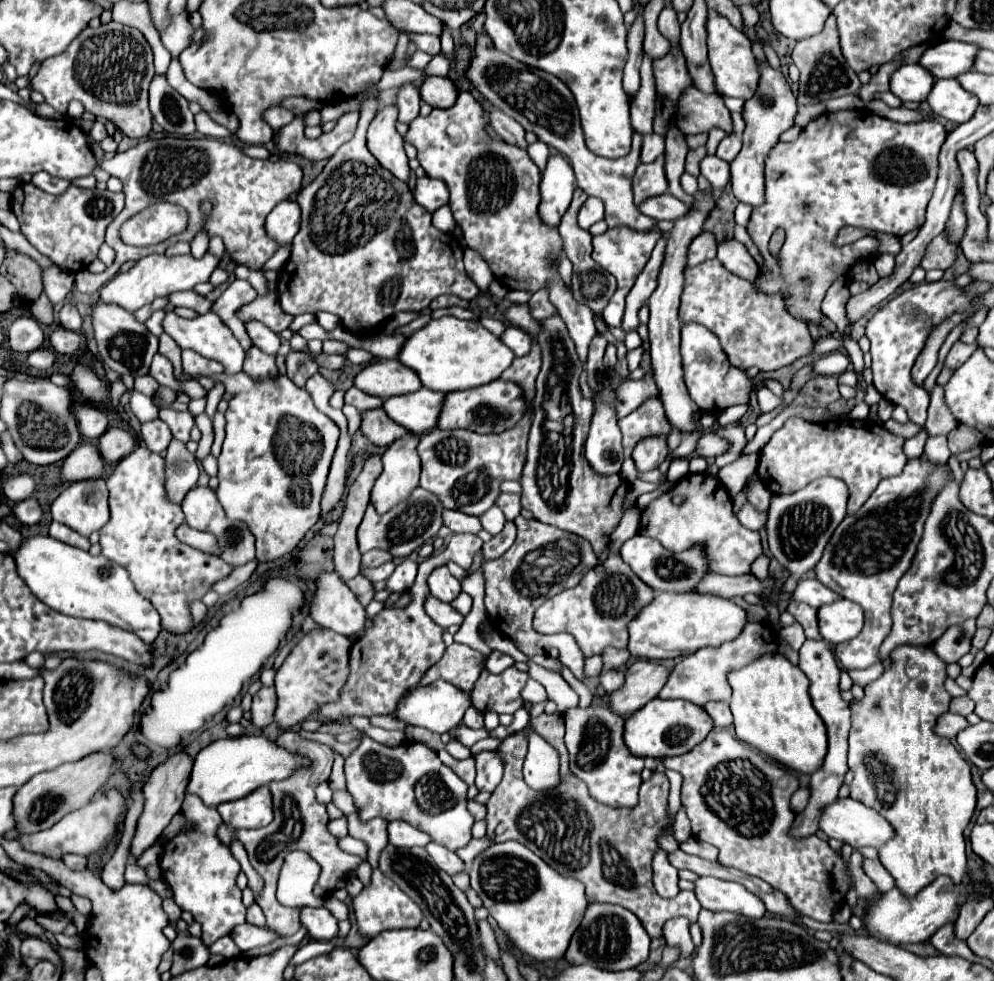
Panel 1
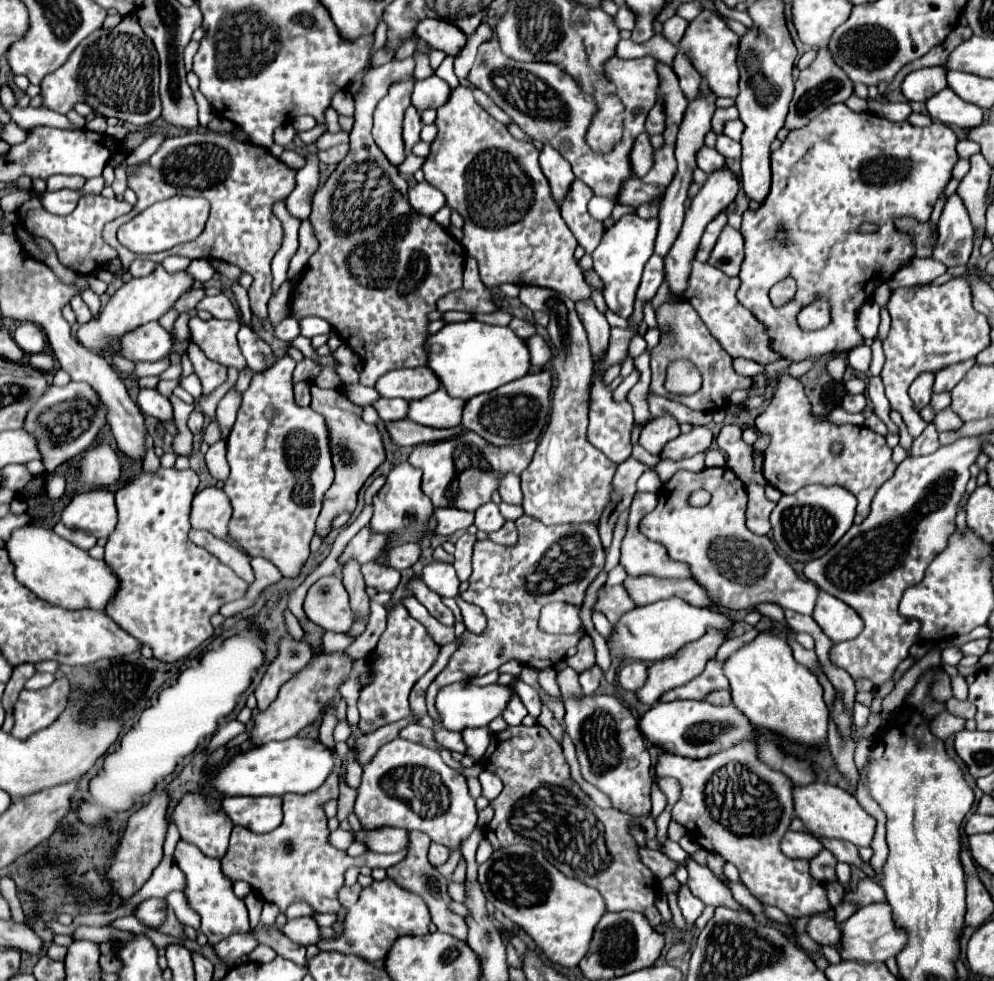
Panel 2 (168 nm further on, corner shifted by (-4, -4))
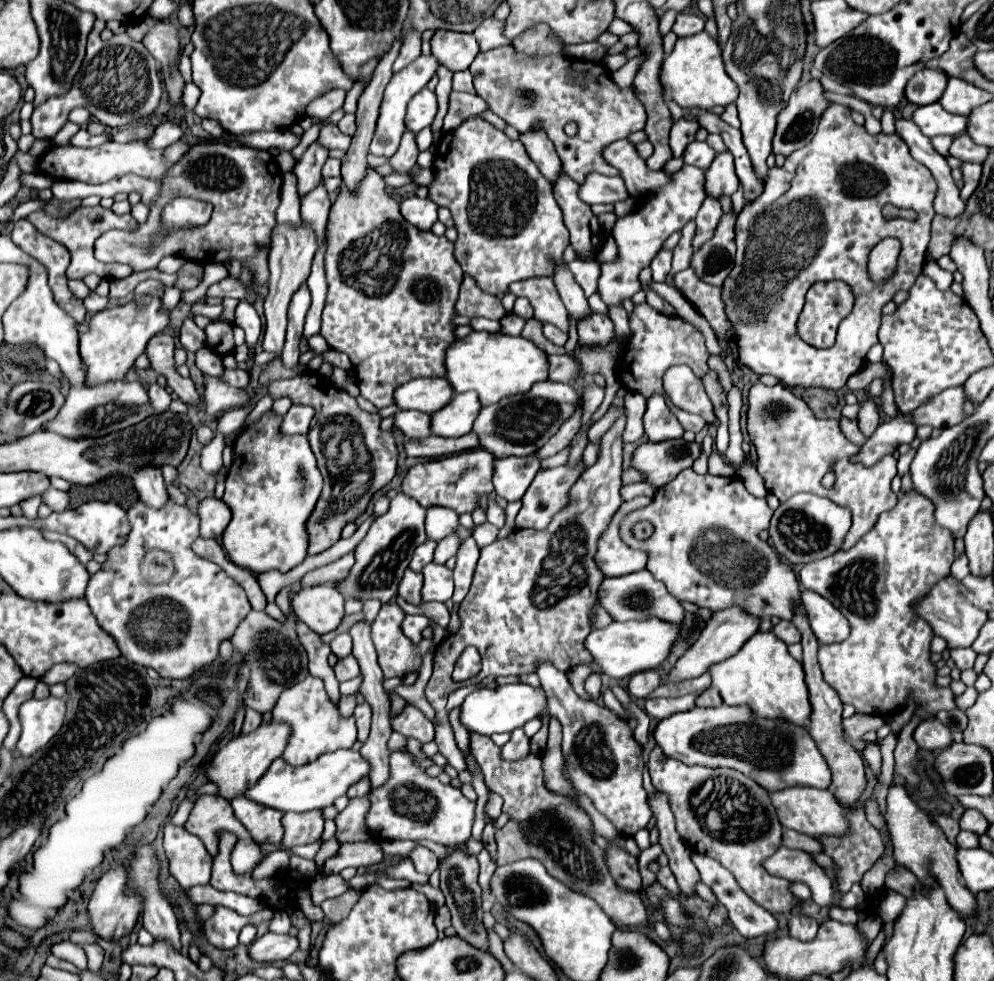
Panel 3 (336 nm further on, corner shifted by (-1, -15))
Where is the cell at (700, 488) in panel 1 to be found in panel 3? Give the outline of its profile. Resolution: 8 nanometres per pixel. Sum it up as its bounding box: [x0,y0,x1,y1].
[620,468,800,620]

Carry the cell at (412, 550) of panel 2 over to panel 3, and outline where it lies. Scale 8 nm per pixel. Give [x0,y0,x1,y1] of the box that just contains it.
[410,540,436,572]

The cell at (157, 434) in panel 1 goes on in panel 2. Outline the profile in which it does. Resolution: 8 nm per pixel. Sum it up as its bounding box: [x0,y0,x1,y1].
[137,389,173,423]

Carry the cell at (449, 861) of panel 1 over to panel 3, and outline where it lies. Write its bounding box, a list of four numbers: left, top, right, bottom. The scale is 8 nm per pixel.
[408,846,438,876]

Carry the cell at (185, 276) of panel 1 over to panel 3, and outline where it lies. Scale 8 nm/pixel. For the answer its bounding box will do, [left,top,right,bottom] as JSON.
[80,296,168,386]

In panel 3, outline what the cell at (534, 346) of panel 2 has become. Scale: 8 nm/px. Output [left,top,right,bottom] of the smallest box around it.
[550,356,580,382]

